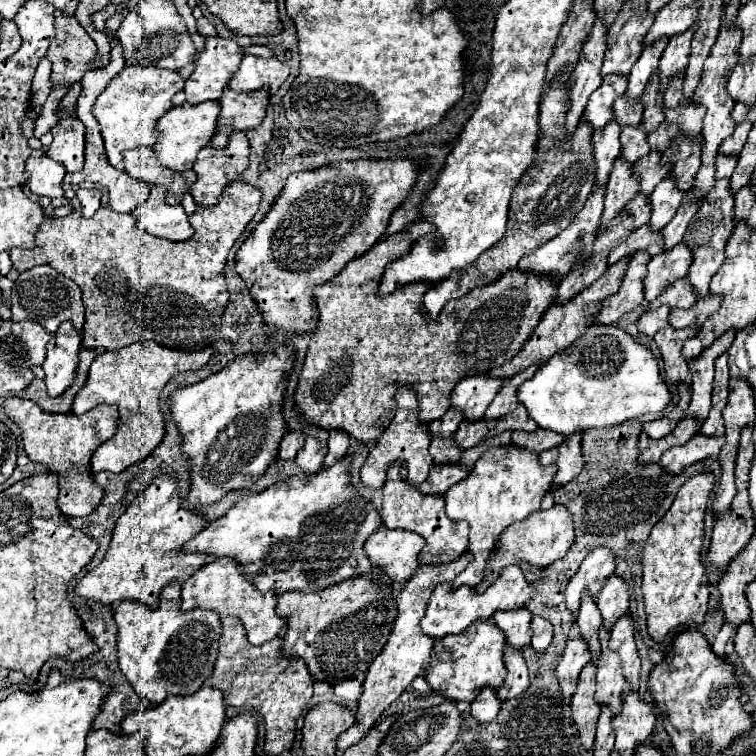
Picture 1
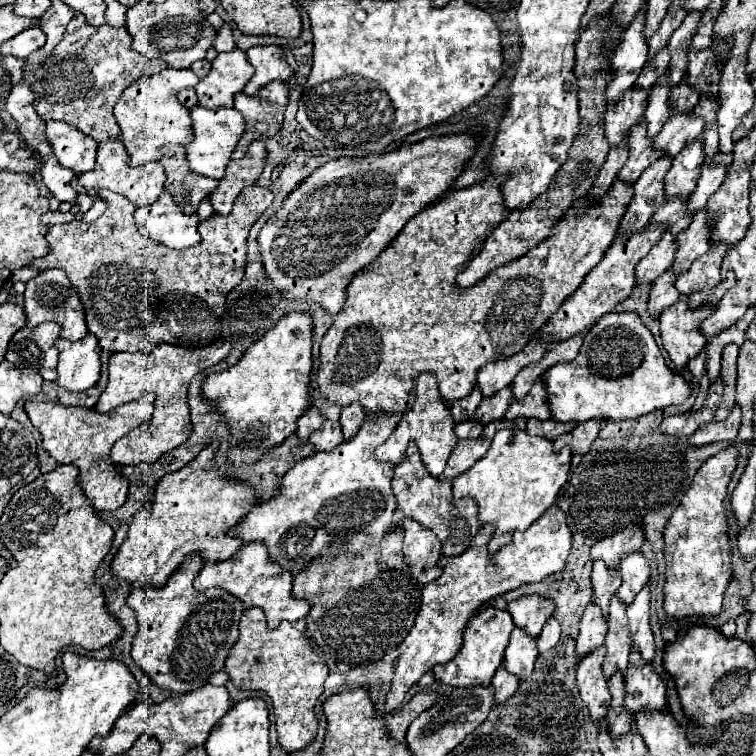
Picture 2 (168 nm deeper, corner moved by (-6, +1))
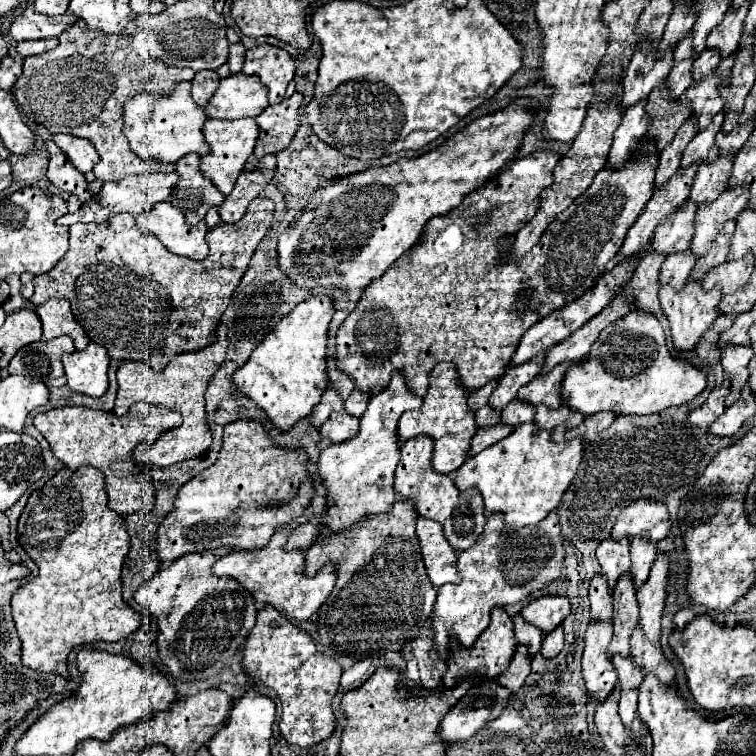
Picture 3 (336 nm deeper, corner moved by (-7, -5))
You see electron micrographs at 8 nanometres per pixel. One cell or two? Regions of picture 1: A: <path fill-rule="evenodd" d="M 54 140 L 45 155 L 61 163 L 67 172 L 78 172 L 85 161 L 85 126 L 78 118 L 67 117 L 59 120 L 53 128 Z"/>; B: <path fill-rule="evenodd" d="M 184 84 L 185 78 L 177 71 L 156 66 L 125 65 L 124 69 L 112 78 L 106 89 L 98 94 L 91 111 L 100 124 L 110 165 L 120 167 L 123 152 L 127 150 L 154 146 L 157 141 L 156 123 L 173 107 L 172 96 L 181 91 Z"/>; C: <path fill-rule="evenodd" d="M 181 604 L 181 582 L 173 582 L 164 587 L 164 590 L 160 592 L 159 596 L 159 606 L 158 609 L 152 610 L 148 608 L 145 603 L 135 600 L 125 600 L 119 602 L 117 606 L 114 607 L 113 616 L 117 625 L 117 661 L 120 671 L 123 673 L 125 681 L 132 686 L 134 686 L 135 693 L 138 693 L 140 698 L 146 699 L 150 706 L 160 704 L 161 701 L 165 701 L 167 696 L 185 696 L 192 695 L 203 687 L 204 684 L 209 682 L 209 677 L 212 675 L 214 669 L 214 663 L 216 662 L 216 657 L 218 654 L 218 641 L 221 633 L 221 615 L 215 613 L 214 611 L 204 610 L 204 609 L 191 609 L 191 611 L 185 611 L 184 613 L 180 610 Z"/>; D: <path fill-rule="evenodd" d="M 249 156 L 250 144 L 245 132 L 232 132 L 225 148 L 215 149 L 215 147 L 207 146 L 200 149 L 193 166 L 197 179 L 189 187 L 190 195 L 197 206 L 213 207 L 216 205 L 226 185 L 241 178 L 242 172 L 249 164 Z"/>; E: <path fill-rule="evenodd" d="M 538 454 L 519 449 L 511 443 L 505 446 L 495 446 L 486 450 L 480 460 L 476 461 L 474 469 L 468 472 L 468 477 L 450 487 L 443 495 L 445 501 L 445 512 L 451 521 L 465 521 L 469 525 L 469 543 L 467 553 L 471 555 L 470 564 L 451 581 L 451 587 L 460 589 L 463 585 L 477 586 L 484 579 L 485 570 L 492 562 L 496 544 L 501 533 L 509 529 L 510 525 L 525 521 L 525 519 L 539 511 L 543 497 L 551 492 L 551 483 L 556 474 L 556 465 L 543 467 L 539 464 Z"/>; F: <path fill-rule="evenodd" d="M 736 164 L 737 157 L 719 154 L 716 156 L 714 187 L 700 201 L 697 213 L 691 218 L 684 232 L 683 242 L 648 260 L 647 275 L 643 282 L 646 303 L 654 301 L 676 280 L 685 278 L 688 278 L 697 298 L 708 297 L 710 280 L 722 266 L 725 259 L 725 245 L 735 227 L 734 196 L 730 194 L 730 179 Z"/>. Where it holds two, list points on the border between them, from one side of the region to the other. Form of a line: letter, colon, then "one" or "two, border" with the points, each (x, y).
A: one
B: one
C: one
D: one
E: one
F: two, border (683, 242), (689, 249), (692, 257), (686, 274), (687, 277)

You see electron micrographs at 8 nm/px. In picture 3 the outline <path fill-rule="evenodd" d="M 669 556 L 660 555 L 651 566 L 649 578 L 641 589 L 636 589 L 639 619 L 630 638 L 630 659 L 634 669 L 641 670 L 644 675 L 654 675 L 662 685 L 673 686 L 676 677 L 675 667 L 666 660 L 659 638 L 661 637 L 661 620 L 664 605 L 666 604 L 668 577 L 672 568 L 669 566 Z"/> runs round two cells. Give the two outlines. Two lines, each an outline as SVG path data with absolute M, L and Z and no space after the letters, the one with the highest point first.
M660 555L651 566L649 578L641 589L636 589L636 600L638 603L639 619L638 625L643 630L650 642L658 642L661 637L661 620L664 605L666 604L668 577L672 568L669 566L669 556Z
M637 625L630 638L630 659L633 661L634 669L641 670L641 673L644 673L644 675L654 675L658 681L662 682L662 685L673 686L676 669L666 660L661 647L659 641L656 643L650 642L643 630L641 630L641 627Z

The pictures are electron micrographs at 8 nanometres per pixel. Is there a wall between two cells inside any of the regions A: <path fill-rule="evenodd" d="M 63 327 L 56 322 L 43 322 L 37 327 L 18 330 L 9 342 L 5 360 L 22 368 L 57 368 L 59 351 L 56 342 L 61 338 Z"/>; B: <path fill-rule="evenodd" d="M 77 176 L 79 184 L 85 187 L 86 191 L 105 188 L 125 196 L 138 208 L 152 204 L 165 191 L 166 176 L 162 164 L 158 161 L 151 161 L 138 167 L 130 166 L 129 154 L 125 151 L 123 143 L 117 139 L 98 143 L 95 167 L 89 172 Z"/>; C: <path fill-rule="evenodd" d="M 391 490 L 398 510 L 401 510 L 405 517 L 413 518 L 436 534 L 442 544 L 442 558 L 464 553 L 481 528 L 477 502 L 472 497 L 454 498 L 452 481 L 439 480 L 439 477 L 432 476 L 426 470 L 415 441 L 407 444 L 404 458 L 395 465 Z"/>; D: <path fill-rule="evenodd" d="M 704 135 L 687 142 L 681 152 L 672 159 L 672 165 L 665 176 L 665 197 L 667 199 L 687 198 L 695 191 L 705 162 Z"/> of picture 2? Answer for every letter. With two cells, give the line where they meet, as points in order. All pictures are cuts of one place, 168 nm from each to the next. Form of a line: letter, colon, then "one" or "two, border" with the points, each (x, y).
A: one
B: one
C: one
D: one

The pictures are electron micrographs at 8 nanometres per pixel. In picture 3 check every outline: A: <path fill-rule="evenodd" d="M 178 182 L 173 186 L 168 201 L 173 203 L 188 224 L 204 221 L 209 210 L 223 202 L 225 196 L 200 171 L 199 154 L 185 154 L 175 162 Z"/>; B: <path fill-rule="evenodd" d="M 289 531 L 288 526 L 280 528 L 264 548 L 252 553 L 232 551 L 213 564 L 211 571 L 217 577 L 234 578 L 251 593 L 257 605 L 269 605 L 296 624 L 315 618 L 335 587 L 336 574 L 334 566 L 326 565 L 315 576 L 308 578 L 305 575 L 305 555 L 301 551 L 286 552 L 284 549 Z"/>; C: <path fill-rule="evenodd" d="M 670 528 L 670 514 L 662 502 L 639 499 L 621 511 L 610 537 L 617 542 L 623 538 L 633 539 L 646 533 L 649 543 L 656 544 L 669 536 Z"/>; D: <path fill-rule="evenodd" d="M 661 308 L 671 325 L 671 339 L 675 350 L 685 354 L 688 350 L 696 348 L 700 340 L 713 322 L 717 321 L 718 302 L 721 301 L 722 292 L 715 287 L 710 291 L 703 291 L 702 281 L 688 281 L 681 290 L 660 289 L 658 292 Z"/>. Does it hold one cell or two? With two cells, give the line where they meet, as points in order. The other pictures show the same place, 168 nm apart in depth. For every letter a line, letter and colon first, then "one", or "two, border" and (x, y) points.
A: one
B: one
C: one
D: one

